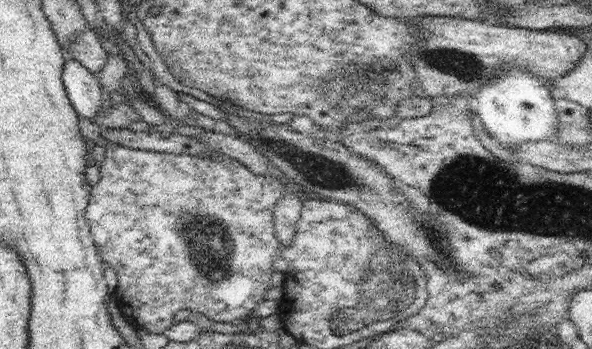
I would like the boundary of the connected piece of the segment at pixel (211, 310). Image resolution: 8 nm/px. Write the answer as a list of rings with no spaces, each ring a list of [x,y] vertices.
[[[119,143],[105,145],[106,157],[102,161],[99,172],[99,181],[91,186],[89,204],[85,211],[85,218],[89,223],[90,234],[97,253],[111,269],[117,273],[117,288],[113,291],[115,303],[121,308],[125,320],[138,328],[150,333],[163,333],[174,323],[174,313],[180,309],[189,309],[204,314],[212,321],[238,322],[250,313],[262,300],[264,294],[272,287],[271,273],[275,271],[275,259],[280,255],[281,246],[275,237],[273,213],[277,201],[285,194],[286,185],[274,176],[256,175],[237,161],[225,154],[214,157],[198,157],[180,153],[156,153],[156,151],[142,151],[130,149]]]

